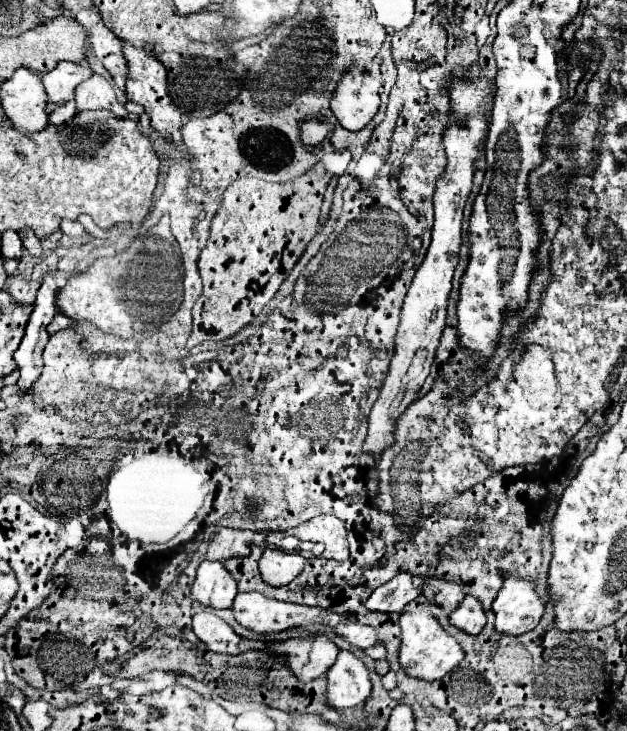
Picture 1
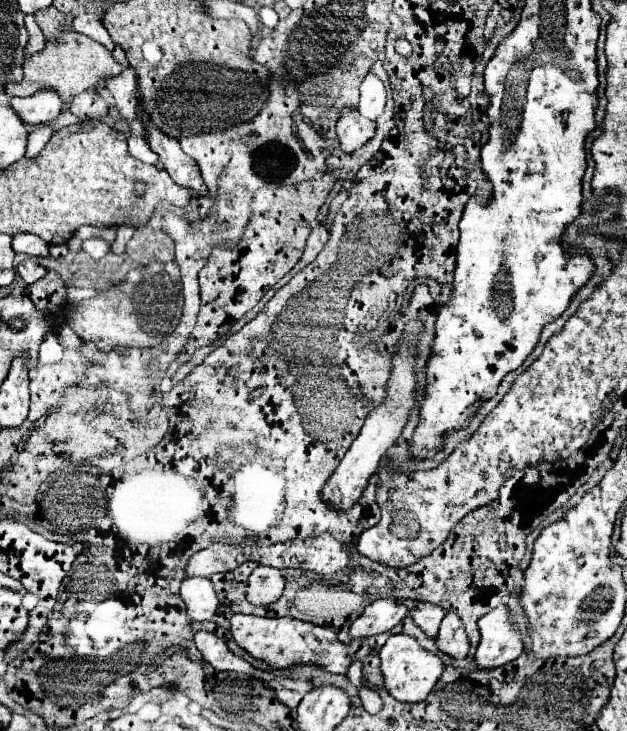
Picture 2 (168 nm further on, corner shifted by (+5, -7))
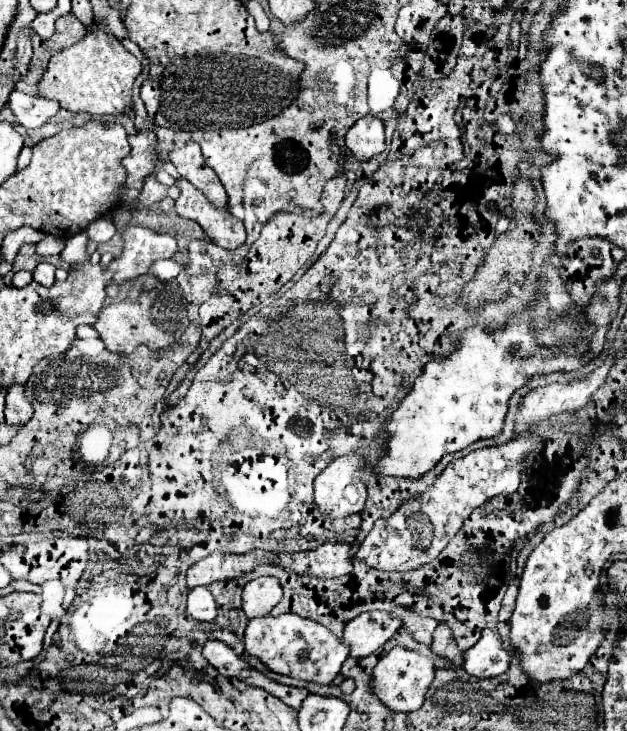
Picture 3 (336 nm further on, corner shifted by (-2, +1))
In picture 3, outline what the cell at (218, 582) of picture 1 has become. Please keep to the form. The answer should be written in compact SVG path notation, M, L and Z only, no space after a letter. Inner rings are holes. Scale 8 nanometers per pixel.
M192 588L188 592L188 614L200 622L212 622L216 616L216 602L208 588Z

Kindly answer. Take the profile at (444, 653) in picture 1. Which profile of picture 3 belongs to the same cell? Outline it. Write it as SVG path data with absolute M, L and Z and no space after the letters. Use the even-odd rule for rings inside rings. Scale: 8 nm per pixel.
M396 646L394 650L390 650L388 656L384 656L370 678L370 690L372 694L384 704L388 706L392 712L414 712L424 704L424 696L428 692L428 686L434 680L434 662L432 658L420 656L418 652L410 652L406 648Z

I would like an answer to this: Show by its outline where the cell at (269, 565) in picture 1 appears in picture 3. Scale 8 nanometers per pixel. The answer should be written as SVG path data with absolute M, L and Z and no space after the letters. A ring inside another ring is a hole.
M256 578L242 590L242 610L246 618L268 616L282 600L282 586L276 578Z

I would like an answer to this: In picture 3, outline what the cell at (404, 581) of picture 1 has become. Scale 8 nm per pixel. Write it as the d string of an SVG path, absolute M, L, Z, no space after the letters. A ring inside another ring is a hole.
M364 612L346 624L342 642L350 648L352 658L366 658L384 646L400 626L402 622L390 618L388 612Z

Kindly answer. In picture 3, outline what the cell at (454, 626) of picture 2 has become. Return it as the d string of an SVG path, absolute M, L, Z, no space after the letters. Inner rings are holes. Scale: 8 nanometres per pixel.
M438 624L438 628L434 630L434 636L432 636L432 652L440 658L446 658L448 662L460 666L462 664L462 652L456 650L456 646L452 644L452 634L448 632L448 626L446 624Z

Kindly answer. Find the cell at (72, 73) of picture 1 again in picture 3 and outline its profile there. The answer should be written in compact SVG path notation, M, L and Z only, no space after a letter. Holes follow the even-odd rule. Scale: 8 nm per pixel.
M14 90L10 94L8 106L14 114L14 122L24 126L26 130L40 128L60 110L56 100L48 100L48 98L40 98L40 96L28 96L28 94L18 92L18 90Z

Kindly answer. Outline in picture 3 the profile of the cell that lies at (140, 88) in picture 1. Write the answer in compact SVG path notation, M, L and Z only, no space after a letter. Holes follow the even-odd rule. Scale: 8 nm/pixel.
M192 142L190 148L176 148L170 152L170 162L176 166L178 174L188 180L190 184L196 184L196 188L200 192L204 192L204 196L208 196L208 200L220 208L226 210L228 208L228 194L220 182L220 178L216 176L216 172L204 164L200 146Z

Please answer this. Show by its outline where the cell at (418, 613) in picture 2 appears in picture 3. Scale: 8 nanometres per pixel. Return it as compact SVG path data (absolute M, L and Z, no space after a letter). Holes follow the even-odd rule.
M396 608L394 612L398 612L398 618L402 620L402 630L406 630L420 644L430 646L432 632L438 626L434 620L424 620L424 616L416 616L416 612L410 612L406 608Z

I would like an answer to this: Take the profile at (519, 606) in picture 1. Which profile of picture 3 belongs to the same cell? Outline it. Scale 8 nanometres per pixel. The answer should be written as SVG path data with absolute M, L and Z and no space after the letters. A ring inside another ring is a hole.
M484 630L480 642L464 652L462 668L476 678L496 678L508 670L510 652L502 648L498 632Z

